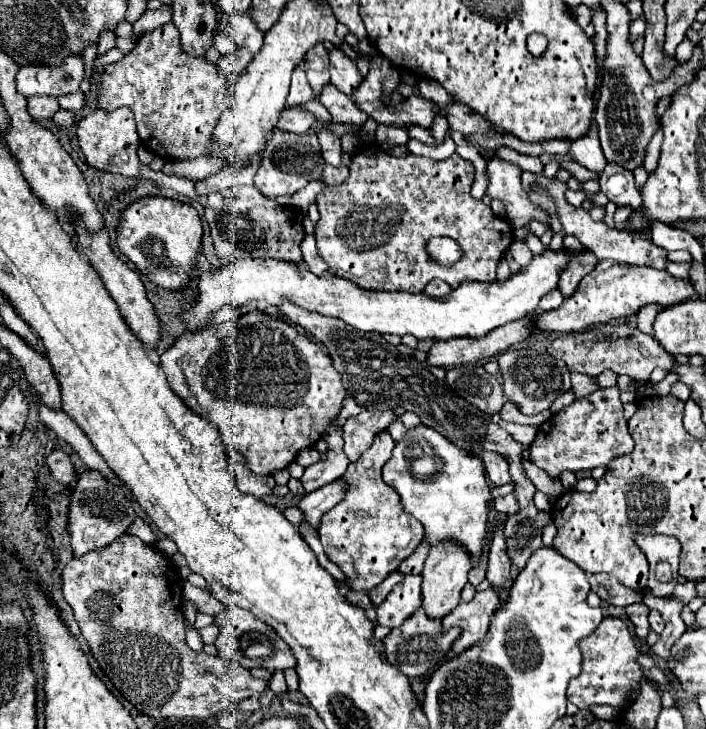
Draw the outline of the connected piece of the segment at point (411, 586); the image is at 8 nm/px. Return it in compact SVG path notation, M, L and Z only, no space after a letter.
M405 576L391 592L389 596L385 598L385 602L381 606L377 606L377 622L381 626L387 626L387 628L397 628L401 626L403 620L407 620L419 606L421 606L421 582L423 578L421 576Z

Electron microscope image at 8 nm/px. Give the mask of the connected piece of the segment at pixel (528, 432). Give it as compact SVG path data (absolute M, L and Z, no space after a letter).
M503 422L503 428L521 444L531 444L537 434L537 430L533 426L519 426L519 424L511 424L511 422Z

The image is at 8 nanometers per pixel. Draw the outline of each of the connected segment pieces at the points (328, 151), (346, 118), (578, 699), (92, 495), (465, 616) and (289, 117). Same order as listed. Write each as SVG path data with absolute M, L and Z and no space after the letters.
M329 128L319 130L319 144L321 144L321 156L331 166L341 166L341 138L331 132Z
M327 84L319 96L319 102L331 112L335 124L355 124L363 126L367 122L367 114L361 112L361 108L353 106L353 100L349 100L347 94L337 92L333 84Z
M603 618L591 636L581 640L583 672L577 680L569 682L567 698L577 708L589 710L593 704L609 704L613 708L627 708L631 698L639 692L639 680L643 678L637 656L641 654L627 624L619 618Z
M91 470L77 480L71 494L71 512L69 512L69 534L75 556L83 556L91 550L109 546L113 540L123 536L129 524L135 520L135 510L131 500L125 496L123 488L109 484L99 472Z
M487 588L483 592L477 592L471 602L459 602L457 608L443 618L443 628L449 630L453 626L461 628L463 634L455 640L453 650L447 658L457 656L465 648L473 646L477 640L485 638L485 632L491 624L493 612L499 606L499 594L495 588Z
M295 106L295 108L285 108L285 112L281 112L277 128L283 132L305 134L313 122L315 116L309 114L309 110L305 110L303 106Z

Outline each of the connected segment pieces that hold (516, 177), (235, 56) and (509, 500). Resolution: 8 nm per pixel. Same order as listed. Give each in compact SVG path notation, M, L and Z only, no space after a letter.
M491 158L487 162L489 188L487 196L501 200L507 208L507 222L513 228L527 228L531 220L549 224L547 212L527 198L521 186L521 168L517 164L505 162L501 158Z
M237 46L235 52L231 52L227 56L221 56L217 66L235 84L251 60L253 60L253 54L249 50L245 50L245 48Z
M507 494L507 496L499 496L495 502L493 502L493 508L501 514L507 514L507 516L513 516L517 512L517 504L515 504L515 494Z

